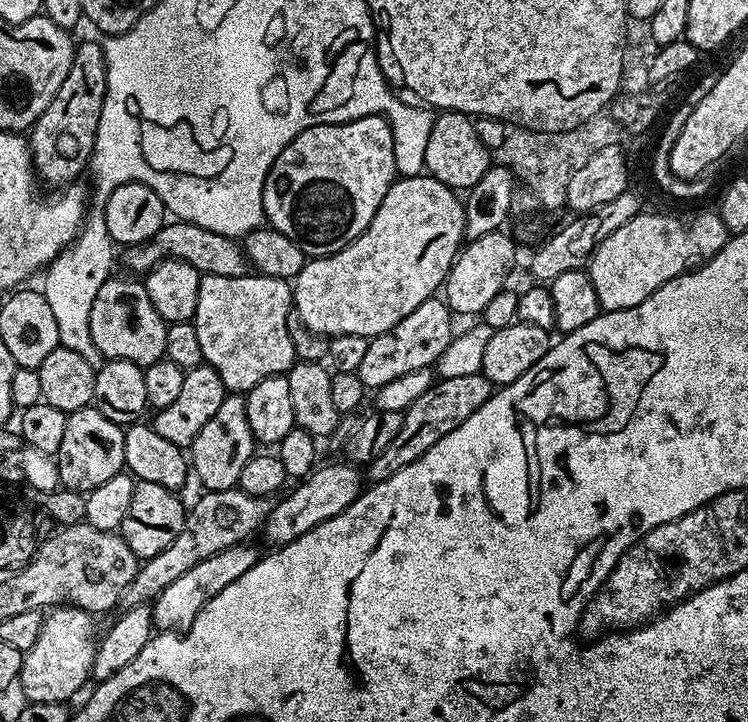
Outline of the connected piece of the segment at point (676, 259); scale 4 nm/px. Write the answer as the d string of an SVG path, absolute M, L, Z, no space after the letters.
M644 210L599 244L586 271L590 282L594 282L594 291L603 311L626 310L650 298L658 286L714 258L729 239L719 211L696 212L693 216L663 216L660 212Z

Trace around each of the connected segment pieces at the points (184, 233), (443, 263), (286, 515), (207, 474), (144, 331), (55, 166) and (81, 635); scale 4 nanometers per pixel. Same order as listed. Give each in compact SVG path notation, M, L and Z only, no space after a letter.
M168 222L158 230L144 244L129 244L123 249L124 264L136 274L147 274L152 271L155 264L161 264L166 259L178 258L194 270L210 276L225 276L226 278L238 278L249 275L250 265L248 255L244 253L239 239L214 234L214 230L202 230L202 226L185 224L183 222Z
M427 174L400 176L393 180L391 186L388 187L386 198L382 198L370 226L361 236L354 238L354 242L350 242L342 250L338 250L334 254L309 259L305 263L304 269L295 276L292 284L292 303L305 326L310 331L327 338L341 336L342 334L362 334L371 338L390 330L390 326L398 326L398 322L402 322L402 318L406 318L406 314L410 314L410 310L418 310L418 306L422 306L422 302L433 299L441 291L444 280L448 277L448 271L452 268L453 262L456 261L456 257L465 243L464 200L456 196L459 195L453 189L448 188L445 184L438 182Z
M351 462L343 463L328 464L325 468L317 467L311 475L297 483L300 485L285 500L277 499L275 501L272 513L268 515L268 520L262 529L262 536L265 536L272 546L289 544L294 542L294 538L302 538L302 534L314 530L314 526L326 522L330 518L342 514L342 510L346 510L346 506L350 506L356 501L356 497L362 491L361 469Z
M240 394L225 395L222 406L218 406L214 418L210 418L210 422L206 422L206 426L202 426L198 438L194 438L194 442L190 446L191 471L194 473L195 479L196 476L200 479L201 489L209 492L230 490L239 485L242 466L246 466L246 462L250 462L256 447L257 442L252 436L250 422L246 422L244 396Z
M113 274L108 277L106 282L102 282L102 290L98 290L98 298L94 298L94 306L90 306L90 338L94 338L94 346L98 346L98 350L109 360L125 360L126 362L134 362L146 369L154 362L165 359L164 351L166 350L166 330L168 324L160 317L158 310L154 310L154 302L150 302L150 294L146 294L143 283L139 279L123 280L119 274Z
M84 40L75 45L75 50L70 62L70 74L66 74L58 94L54 94L54 102L42 110L30 129L32 167L37 177L48 186L67 186L79 181L83 172L85 175L96 145L102 102L106 98L108 75L103 47L92 40Z
M56 606L45 615L44 625L38 634L38 642L30 646L30 650L24 653L22 670L18 688L24 691L24 700L28 702L58 702L59 704L71 701L71 696L83 686L89 683L92 675L92 663L98 643L98 628L92 625L93 613L83 612L75 606Z

